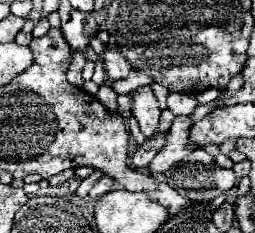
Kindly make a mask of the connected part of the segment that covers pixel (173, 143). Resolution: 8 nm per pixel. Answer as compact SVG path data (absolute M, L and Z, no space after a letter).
M177 116L173 120L169 130L169 142L165 144L165 148L159 150L159 154L147 166L151 176L159 172L167 172L175 162L183 160L195 148L195 146L189 146L189 126L191 122L187 116Z

